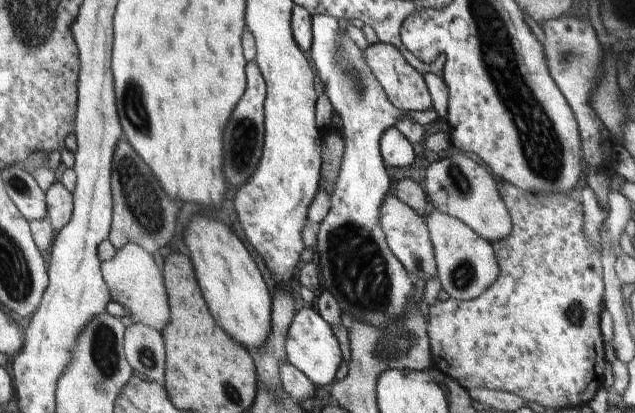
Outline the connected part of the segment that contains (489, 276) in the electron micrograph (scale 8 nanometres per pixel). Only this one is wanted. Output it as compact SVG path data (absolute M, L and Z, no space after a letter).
M436 207L428 209L424 221L436 263L436 277L440 281L442 291L446 291L452 301L470 301L484 293L498 277L498 265L492 253L492 243L484 241L462 221L438 211Z

